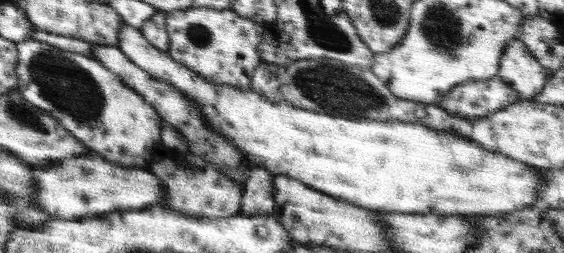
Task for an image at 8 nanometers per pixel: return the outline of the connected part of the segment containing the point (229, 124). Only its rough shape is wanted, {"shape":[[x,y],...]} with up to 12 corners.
{"shape":[[117,47],[263,168],[387,213],[540,206],[546,170],[421,123],[219,86]]}

